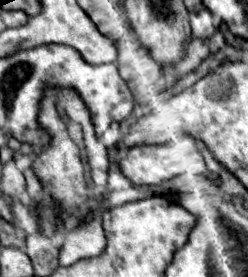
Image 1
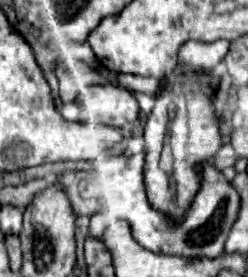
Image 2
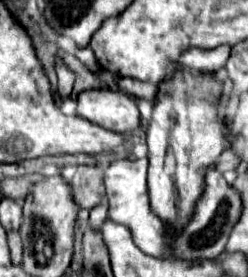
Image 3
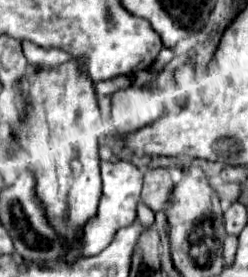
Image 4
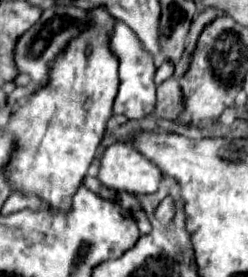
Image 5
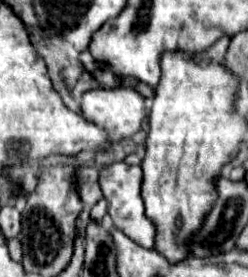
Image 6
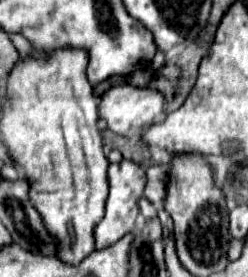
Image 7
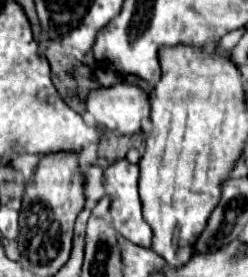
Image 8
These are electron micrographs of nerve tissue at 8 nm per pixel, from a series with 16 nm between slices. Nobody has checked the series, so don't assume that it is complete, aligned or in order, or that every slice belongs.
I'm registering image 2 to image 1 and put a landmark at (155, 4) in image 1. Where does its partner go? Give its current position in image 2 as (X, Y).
(47, 253)

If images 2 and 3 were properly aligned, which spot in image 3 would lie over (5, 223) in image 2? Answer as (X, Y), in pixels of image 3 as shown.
(5, 216)

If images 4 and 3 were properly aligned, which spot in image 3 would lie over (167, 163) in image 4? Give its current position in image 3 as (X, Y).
(78, 161)

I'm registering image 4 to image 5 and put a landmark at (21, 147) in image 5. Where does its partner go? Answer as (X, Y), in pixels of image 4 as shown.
(28, 108)

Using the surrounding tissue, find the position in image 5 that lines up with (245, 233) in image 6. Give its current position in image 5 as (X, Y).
(27, 23)

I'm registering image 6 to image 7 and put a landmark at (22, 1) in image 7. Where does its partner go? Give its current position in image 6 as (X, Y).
(221, 0)

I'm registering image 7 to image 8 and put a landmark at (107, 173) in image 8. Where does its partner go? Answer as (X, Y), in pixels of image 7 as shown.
(140, 173)

